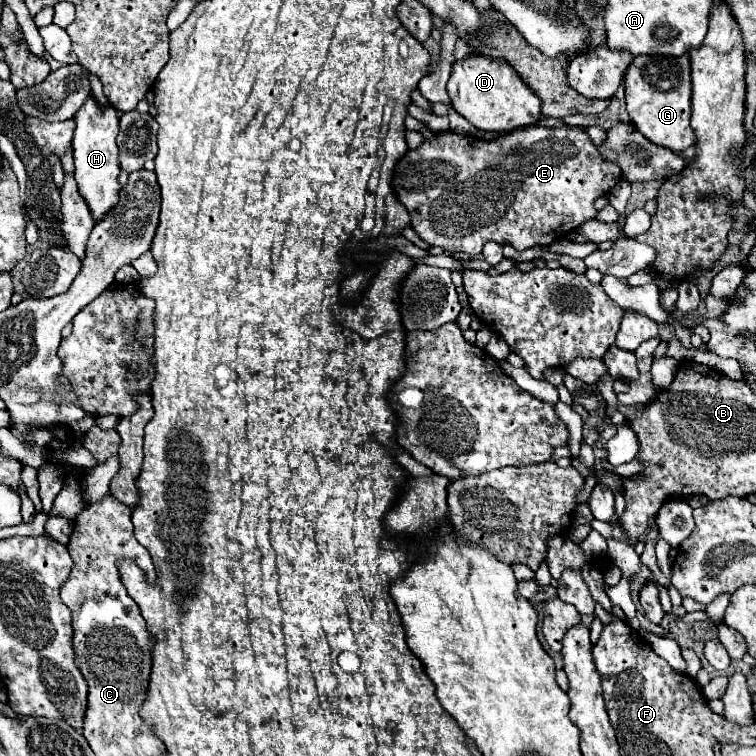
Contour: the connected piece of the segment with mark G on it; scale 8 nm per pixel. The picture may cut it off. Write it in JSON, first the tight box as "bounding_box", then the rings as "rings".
{"bounding_box":[625,55,695,151],"rings":[[[639,55],[633,59],[625,73],[625,103],[635,129],[645,135],[655,145],[667,147],[671,151],[685,151],[687,147],[695,145],[695,133],[689,125],[691,117],[691,67],[689,55],[669,57],[669,55]]]}

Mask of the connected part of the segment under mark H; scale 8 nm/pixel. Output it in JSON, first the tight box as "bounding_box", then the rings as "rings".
{"bounding_box":[73,97,121,221],"rings":[[[93,97],[87,99],[87,105],[83,105],[83,109],[79,109],[79,117],[75,117],[75,133],[73,133],[73,157],[75,157],[75,181],[79,185],[79,193],[81,197],[87,201],[87,207],[91,211],[91,217],[93,221],[101,221],[117,203],[119,203],[119,191],[121,191],[121,185],[117,181],[119,177],[119,149],[117,149],[117,133],[119,133],[119,113],[107,105],[107,107],[101,107],[99,103],[95,103]]]}

